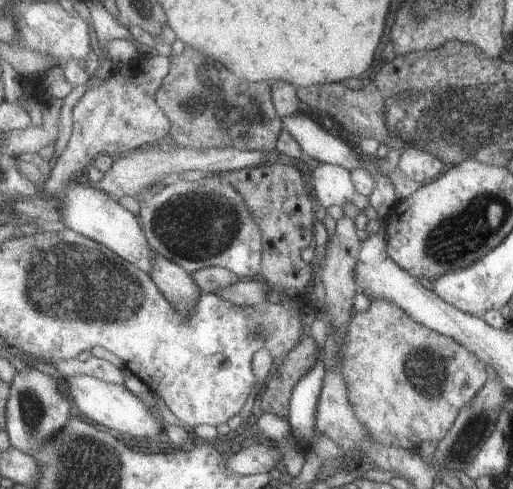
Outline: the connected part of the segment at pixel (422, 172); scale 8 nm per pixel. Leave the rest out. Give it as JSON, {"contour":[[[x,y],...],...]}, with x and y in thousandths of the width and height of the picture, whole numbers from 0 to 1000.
{"contour":[[[801,301],[801,305],[789,305],[789,313],[782,317],[774,346],[789,350],[809,370],[840,378],[852,366],[860,366],[875,342],[860,321],[817,301]]]}

